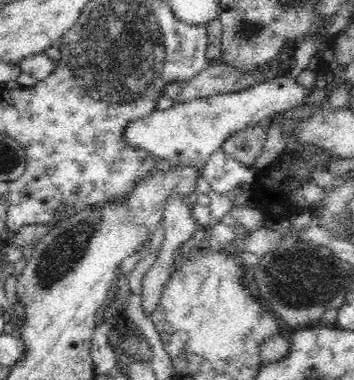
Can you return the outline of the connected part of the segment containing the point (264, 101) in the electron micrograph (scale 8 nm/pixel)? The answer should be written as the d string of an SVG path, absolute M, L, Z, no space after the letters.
M276 77L272 81L254 85L244 91L223 93L215 96L198 98L192 101L174 103L166 110L154 110L138 121L126 125L124 138L136 148L148 150L158 158L171 161L176 166L194 166L200 172L196 194L211 193L211 186L205 179L203 170L210 155L223 147L223 143L233 133L256 124L266 124L273 116L294 107L304 105L306 97L314 87L306 89L296 78Z

